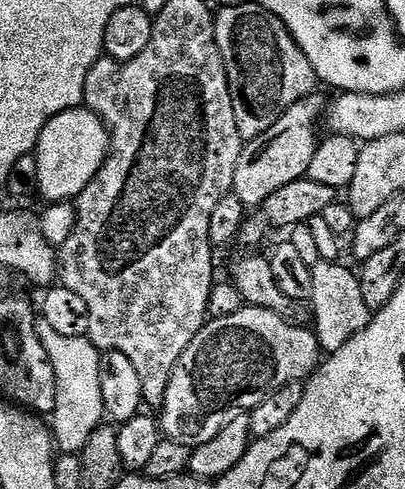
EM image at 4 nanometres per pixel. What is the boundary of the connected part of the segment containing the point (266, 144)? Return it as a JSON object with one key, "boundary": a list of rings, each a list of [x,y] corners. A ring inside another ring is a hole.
{"boundary":[[[311,95],[290,107],[280,120],[264,131],[264,135],[245,142],[232,182],[233,196],[238,198],[241,205],[265,206],[266,200],[276,195],[280,187],[288,187],[288,183],[296,183],[307,176],[316,148],[314,124],[321,117],[323,120],[324,105],[322,109],[318,95]]]}

